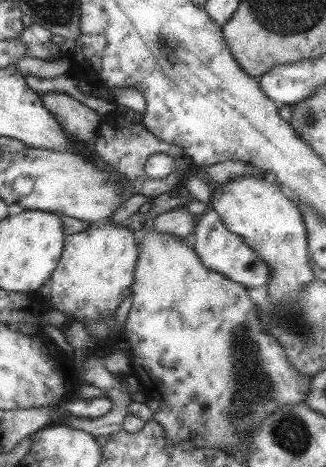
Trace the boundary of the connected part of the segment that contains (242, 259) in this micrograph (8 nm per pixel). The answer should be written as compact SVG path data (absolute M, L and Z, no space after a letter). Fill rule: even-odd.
M208 203L206 212L199 216L193 230L194 253L200 259L203 266L213 272L222 274L248 290L265 286L269 282L269 271L265 263L254 253L254 250L237 234L228 230L221 221L218 213Z

